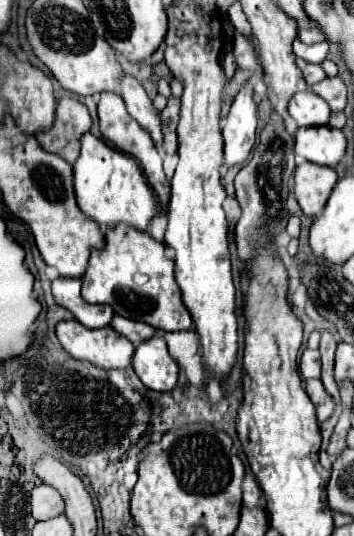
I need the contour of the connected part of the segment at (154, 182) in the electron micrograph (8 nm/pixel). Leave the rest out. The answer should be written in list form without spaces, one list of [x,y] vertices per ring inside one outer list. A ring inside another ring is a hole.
[[[101,93],[99,95],[99,103],[97,103],[97,113],[99,113],[99,127],[101,133],[107,141],[111,141],[117,149],[121,149],[123,153],[131,155],[133,159],[137,159],[147,175],[149,185],[153,187],[153,191],[159,197],[159,203],[163,207],[163,211],[167,213],[167,205],[169,205],[169,195],[171,195],[171,187],[169,181],[165,179],[163,173],[163,165],[161,165],[161,153],[157,151],[151,135],[147,135],[147,131],[143,127],[139,127],[139,123],[135,123],[135,119],[131,119],[131,115],[127,115],[127,109],[123,107],[123,99],[119,99],[117,93]]]

